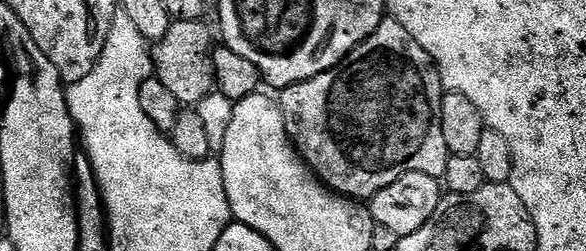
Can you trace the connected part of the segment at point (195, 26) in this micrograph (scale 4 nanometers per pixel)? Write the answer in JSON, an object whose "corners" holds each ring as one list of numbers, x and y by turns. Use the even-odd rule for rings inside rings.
{"corners":[[201,21,171,22,169,31,164,39,155,42,151,50,154,61,154,75,160,79,164,87,174,95,181,106,197,106,215,86,212,43,213,30]]}

